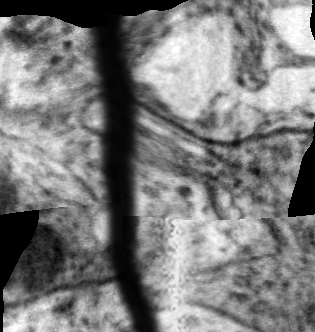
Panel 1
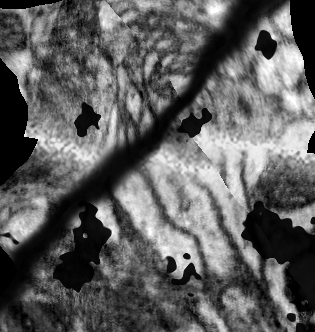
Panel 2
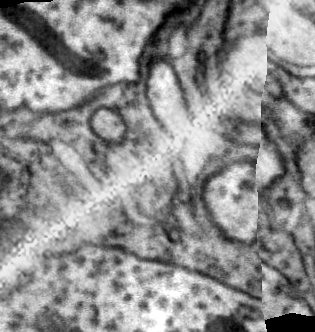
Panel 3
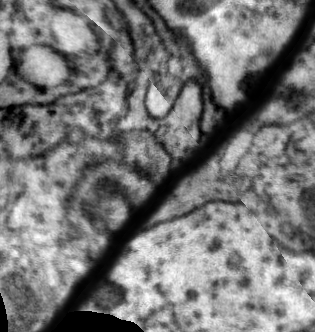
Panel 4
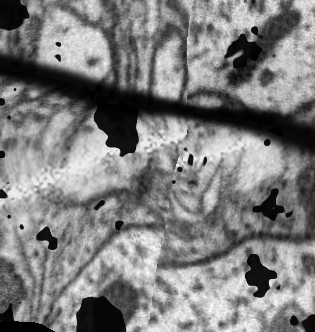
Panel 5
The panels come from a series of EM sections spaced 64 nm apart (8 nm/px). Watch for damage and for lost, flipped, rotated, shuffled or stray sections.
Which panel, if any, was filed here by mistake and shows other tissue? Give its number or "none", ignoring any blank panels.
2

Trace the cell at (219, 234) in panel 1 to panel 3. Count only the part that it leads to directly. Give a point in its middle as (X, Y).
(244, 202)

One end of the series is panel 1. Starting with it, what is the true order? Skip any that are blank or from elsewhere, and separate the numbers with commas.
1, 5, 3, 4

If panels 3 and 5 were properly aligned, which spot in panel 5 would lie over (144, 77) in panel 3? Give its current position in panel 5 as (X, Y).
(181, 61)

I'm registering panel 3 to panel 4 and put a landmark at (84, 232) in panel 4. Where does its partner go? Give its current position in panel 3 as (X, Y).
(272, 185)

